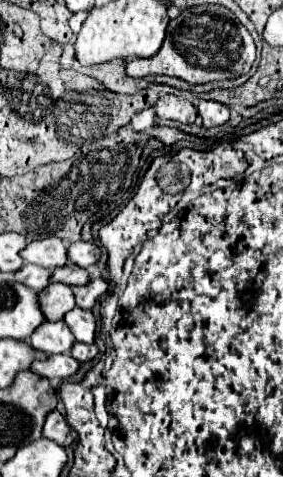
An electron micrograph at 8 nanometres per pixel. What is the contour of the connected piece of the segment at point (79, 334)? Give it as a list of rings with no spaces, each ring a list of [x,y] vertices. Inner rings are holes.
[[[75,307],[73,311],[69,311],[65,315],[63,321],[69,325],[71,333],[75,335],[75,339],[79,343],[93,343],[95,341],[97,325],[95,325],[95,315],[91,311],[83,311],[83,309]]]

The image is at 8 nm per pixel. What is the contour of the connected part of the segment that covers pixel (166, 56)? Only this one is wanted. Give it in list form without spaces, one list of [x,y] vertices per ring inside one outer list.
[[[199,5],[181,11],[173,21],[169,21],[167,37],[159,53],[151,59],[131,59],[125,73],[133,79],[147,75],[169,75],[179,77],[189,85],[203,85],[245,75],[249,73],[253,61],[253,37],[235,19],[235,15],[221,5]]]

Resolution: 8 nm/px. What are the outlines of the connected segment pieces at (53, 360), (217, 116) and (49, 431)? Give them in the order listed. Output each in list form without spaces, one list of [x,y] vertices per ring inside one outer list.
[[[69,353],[51,355],[47,361],[35,361],[35,365],[31,365],[31,371],[47,379],[67,379],[75,375],[77,369],[79,369],[77,359],[73,359]]]
[[[199,99],[199,101],[195,101],[195,107],[197,107],[197,115],[201,117],[201,125],[205,129],[223,125],[229,119],[229,109],[225,105],[215,103],[215,101]]]
[[[51,411],[47,415],[45,427],[43,427],[43,437],[55,441],[61,447],[69,447],[77,439],[77,433],[69,427],[69,423],[65,421],[65,417],[59,411]]]

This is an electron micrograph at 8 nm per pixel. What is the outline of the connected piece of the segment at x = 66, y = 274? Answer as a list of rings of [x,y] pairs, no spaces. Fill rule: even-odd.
[[[65,265],[53,271],[51,281],[65,283],[65,285],[87,285],[89,283],[89,273],[77,265]]]

